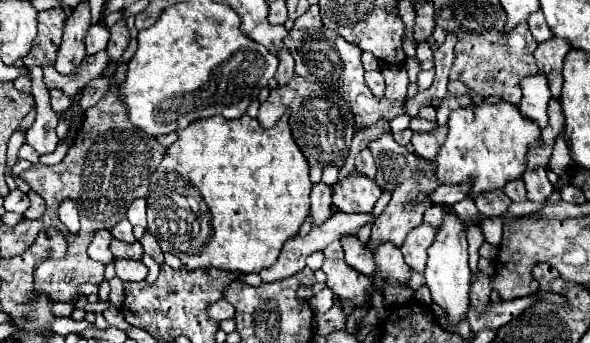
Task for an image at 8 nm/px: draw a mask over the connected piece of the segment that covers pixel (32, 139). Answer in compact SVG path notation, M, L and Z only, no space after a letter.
M32 67L28 69L30 77L32 77L32 97L36 101L36 121L34 125L28 129L26 133L26 143L30 147L36 149L38 155L44 153L52 153L58 145L58 137L56 137L56 125L58 125L58 115L52 111L50 107L50 99L48 99L48 89L42 81L42 69L40 67Z

